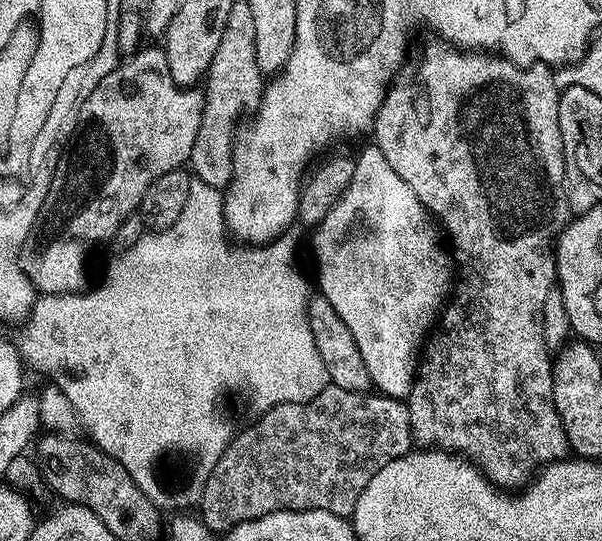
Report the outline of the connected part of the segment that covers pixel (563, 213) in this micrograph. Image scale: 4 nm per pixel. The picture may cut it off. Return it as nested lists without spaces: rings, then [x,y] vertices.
[[[432,38],[432,41],[425,46],[424,53],[420,56],[420,61],[416,64],[416,77],[413,78],[412,84],[406,85],[405,88],[399,88],[399,86],[389,88],[388,93],[384,96],[382,106],[378,110],[374,125],[374,137],[376,136],[376,140],[374,140],[375,147],[380,148],[382,154],[386,154],[386,162],[390,162],[390,166],[397,172],[398,178],[402,178],[402,182],[406,182],[406,186],[410,186],[410,190],[414,190],[414,194],[418,194],[418,202],[422,202],[422,206],[425,210],[431,213],[438,221],[439,227],[443,229],[447,239],[450,241],[451,251],[455,253],[458,260],[458,255],[460,255],[461,264],[459,260],[458,276],[459,279],[460,276],[464,279],[461,284],[459,281],[459,283],[455,285],[454,295],[451,297],[447,307],[443,309],[434,331],[427,337],[426,343],[422,348],[422,355],[418,360],[418,375],[416,379],[412,381],[412,389],[410,390],[410,394],[406,397],[406,403],[410,410],[410,430],[412,431],[412,439],[421,449],[439,448],[453,454],[463,454],[483,472],[484,477],[486,477],[490,483],[496,485],[497,488],[505,490],[519,490],[523,488],[529,480],[533,479],[537,469],[548,464],[548,440],[562,440],[562,438],[560,438],[560,431],[564,428],[562,418],[554,406],[554,390],[552,389],[552,366],[554,360],[550,355],[549,348],[544,345],[544,335],[542,334],[542,314],[546,306],[546,294],[553,292],[554,285],[556,284],[556,254],[554,251],[554,241],[559,237],[560,233],[564,231],[564,226],[570,219],[570,209],[568,206],[569,189],[565,187],[564,147],[562,146],[562,134],[558,130],[558,102],[560,101],[561,91],[562,89],[556,85],[555,71],[547,64],[529,64],[521,67],[519,64],[505,60],[503,55],[493,54],[488,50],[465,50],[463,48],[457,48],[455,44],[447,43],[439,38]]]

